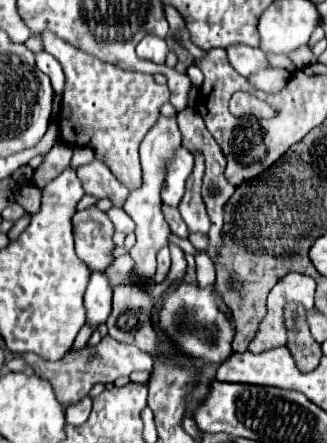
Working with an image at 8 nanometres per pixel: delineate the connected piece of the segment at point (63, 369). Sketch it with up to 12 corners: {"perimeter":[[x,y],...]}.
{"perimeter":[[104,337],[60,361],[20,355],[62,405],[96,383],[152,371],[136,345]]}

